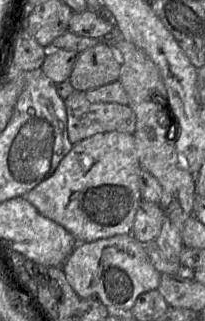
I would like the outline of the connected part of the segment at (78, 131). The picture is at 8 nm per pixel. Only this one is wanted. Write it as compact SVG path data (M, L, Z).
M74 91L64 100L67 115L67 133L70 142L74 145L79 141L95 134L105 132L121 132L133 135L135 131L135 115L126 104L118 103L92 103L85 96L85 92Z

